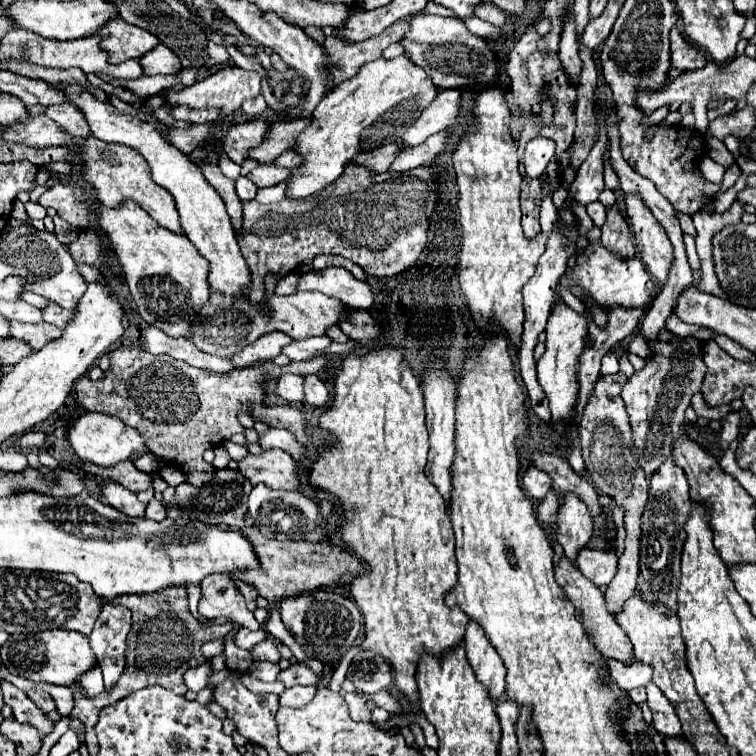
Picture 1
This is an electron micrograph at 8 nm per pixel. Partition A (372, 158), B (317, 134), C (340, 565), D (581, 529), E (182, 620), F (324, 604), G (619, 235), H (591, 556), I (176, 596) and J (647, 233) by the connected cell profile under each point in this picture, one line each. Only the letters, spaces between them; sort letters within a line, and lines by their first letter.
A
B
C
D
E I
F
G
H
J

